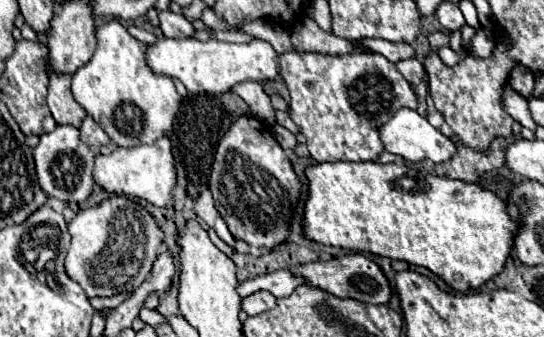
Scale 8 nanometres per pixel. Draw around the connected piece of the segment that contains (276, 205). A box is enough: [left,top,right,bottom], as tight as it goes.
[209,116,301,248]

